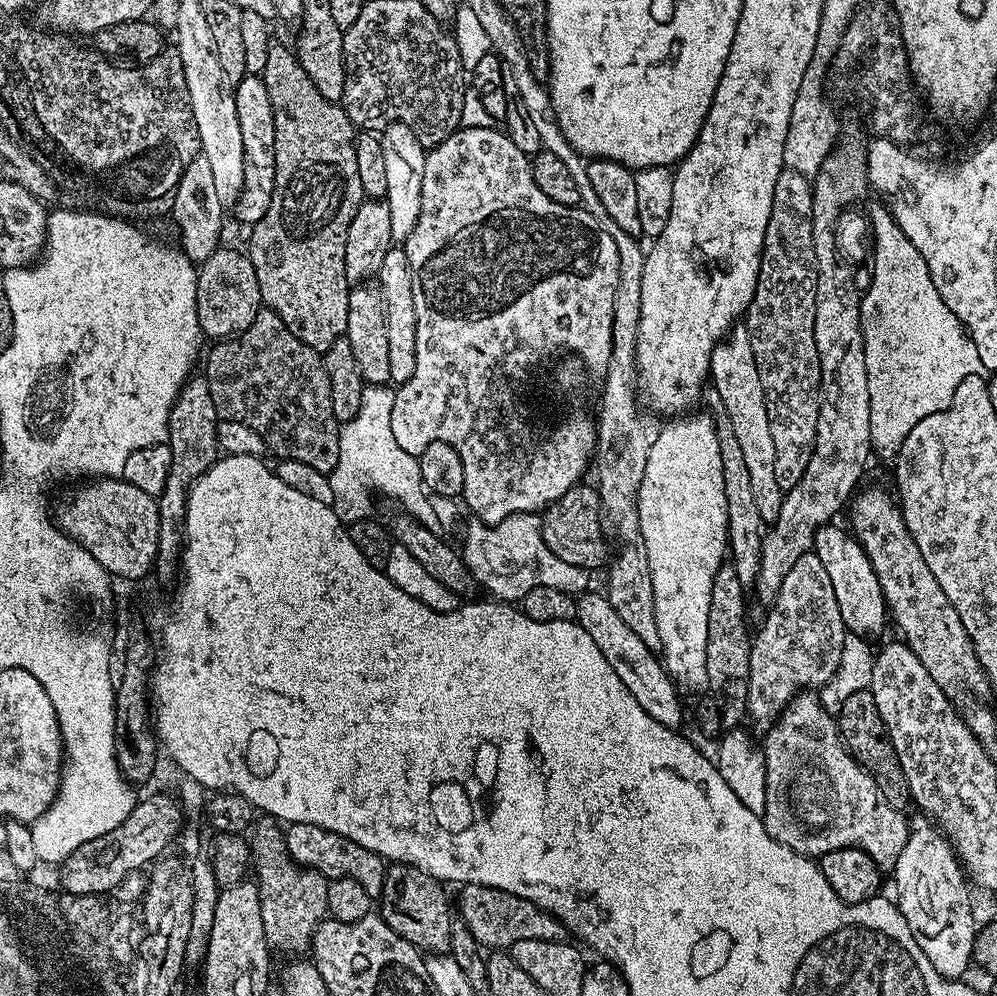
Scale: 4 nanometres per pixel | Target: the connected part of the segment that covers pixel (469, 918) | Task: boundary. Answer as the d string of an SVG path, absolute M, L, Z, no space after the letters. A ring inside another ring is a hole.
M466 884L459 889L460 908L458 904L458 916L464 919L468 932L480 944L485 944L488 950L508 950L514 942L522 942L526 938L538 938L539 940L564 940L566 929L551 912L539 908L534 902L526 898L518 898L518 894L510 894L506 890L498 890L481 884Z

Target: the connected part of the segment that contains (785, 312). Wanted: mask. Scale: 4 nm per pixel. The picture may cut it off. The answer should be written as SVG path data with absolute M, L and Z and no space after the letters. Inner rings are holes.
M785 166L778 174L770 222L766 226L764 252L760 256L760 282L746 313L746 331L768 403L770 434L774 437L774 470L778 474L778 486L785 490L795 489L803 478L811 461L819 426L820 366L814 336L817 271L811 225L812 190L813 181L796 168Z

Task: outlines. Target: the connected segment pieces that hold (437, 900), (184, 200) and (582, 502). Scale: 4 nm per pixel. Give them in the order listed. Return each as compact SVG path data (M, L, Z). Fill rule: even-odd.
M407 866L391 867L384 879L384 903L383 919L397 934L406 942L410 942L414 947L419 948L424 954L448 954L452 948L452 916L454 920L454 908L448 905L448 896L444 893L445 885L441 881L435 880L430 874L426 874L417 868Z
M203 154L195 156L190 166L186 166L186 170L179 173L179 178L170 216L171 219L176 219L174 228L178 233L180 251L193 264L200 266L214 254L216 248L221 247L220 227L224 224L226 209L224 203L218 198L218 189L214 186L214 173L210 171L210 162Z
M577 482L559 501L545 507L542 512L540 533L544 536L546 546L562 562L570 562L579 568L595 570L606 560L606 541L602 535L602 513L600 511L600 494L595 487L585 482Z

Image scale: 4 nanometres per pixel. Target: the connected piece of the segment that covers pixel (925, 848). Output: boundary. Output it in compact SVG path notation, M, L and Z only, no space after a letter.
M924 820L917 824L915 821L911 825L908 842L896 859L894 875L896 892L900 895L898 907L918 946L922 946L922 954L930 958L930 966L934 966L945 980L960 980L968 963L971 965L974 960L978 923L972 917L972 900L960 885L953 845L948 845L940 837L939 827L933 827Z

